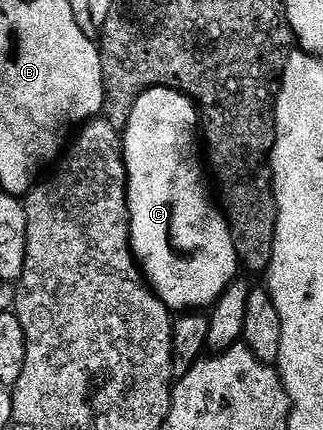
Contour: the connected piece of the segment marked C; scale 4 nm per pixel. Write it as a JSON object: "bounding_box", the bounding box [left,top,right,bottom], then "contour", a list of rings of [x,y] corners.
{"bounding_box":[122,86,241,312],"contour":[[[155,86],[154,88],[144,90],[140,93],[140,95],[138,96],[138,100],[134,104],[134,112],[130,112],[130,120],[128,121],[128,127],[126,127],[126,129],[122,132],[122,141],[124,144],[124,163],[126,164],[126,172],[128,173],[128,219],[130,220],[132,252],[133,254],[135,254],[136,261],[148,285],[151,286],[152,291],[155,292],[158,295],[158,297],[160,297],[160,299],[166,303],[169,310],[173,312],[200,312],[203,311],[205,308],[211,308],[212,305],[220,299],[220,297],[222,296],[222,292],[230,285],[230,283],[236,281],[238,277],[238,271],[241,269],[240,261],[238,260],[238,256],[236,255],[236,249],[234,248],[234,240],[232,239],[232,233],[230,232],[230,228],[228,227],[228,219],[225,218],[223,209],[221,209],[221,207],[217,205],[217,203],[214,201],[213,195],[212,198],[210,195],[208,195],[208,186],[206,183],[204,183],[204,174],[206,178],[206,170],[205,167],[202,165],[202,146],[201,143],[198,141],[198,135],[201,133],[201,130],[202,127],[200,124],[200,111],[196,103],[193,102],[192,99],[188,98],[180,90],[172,90],[168,86]]]}

